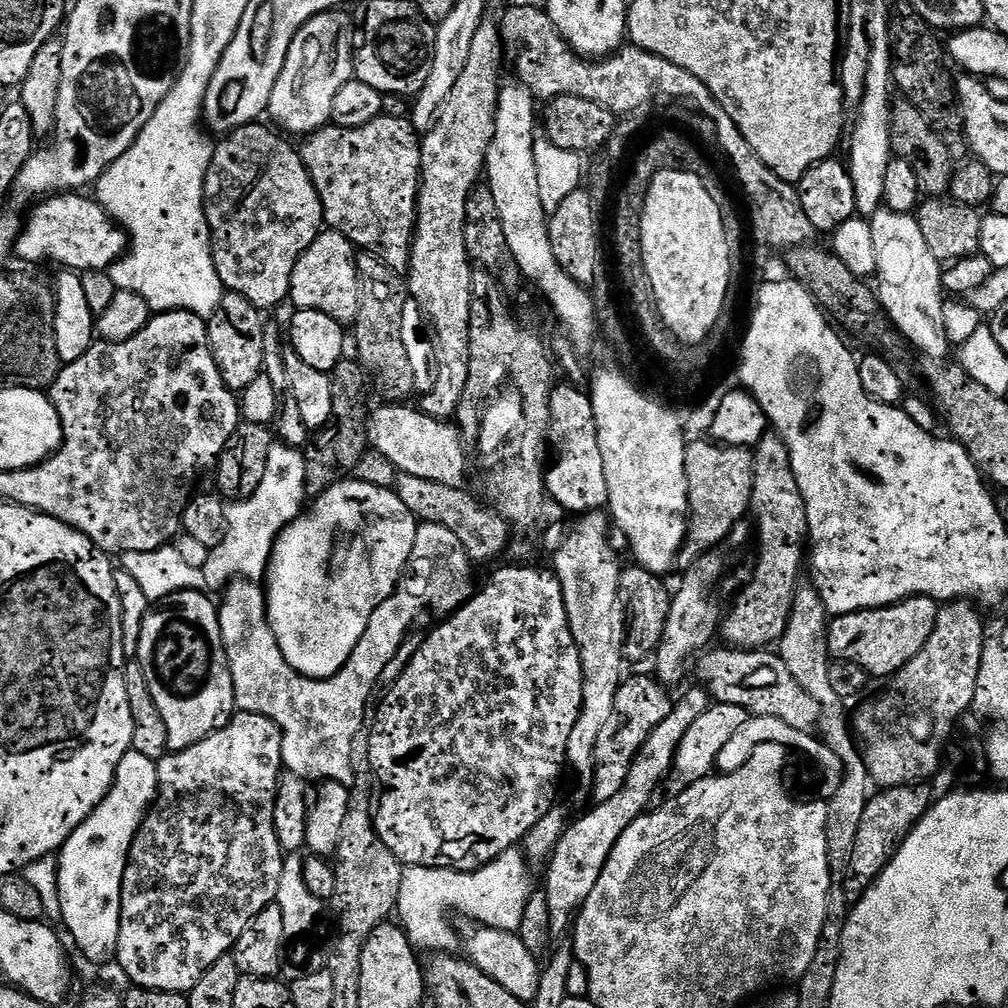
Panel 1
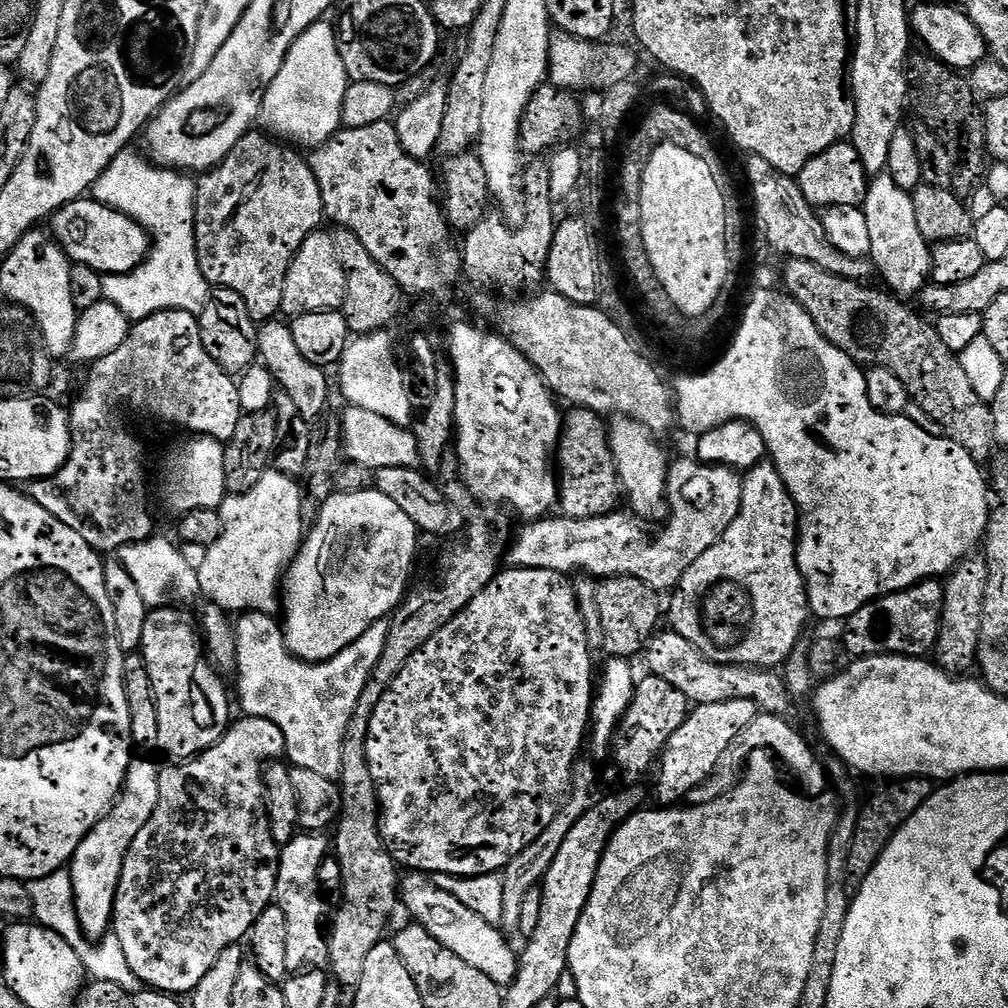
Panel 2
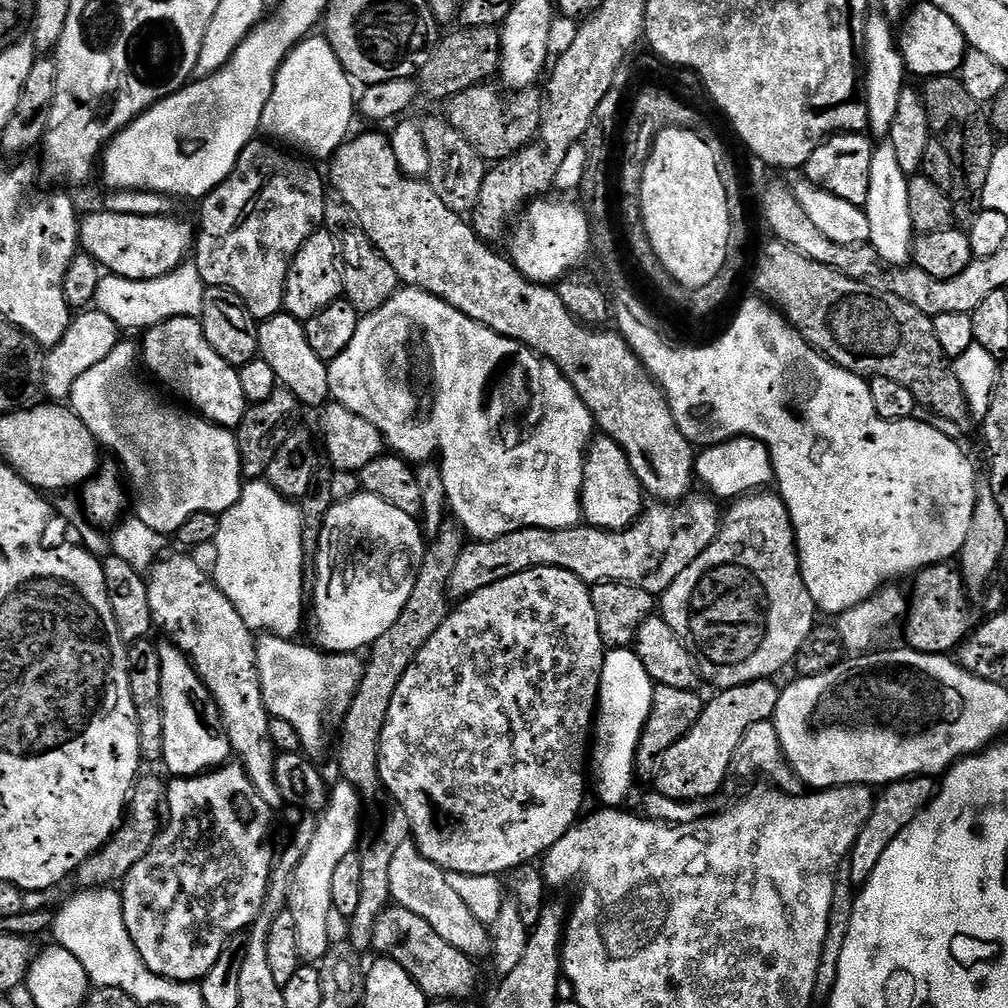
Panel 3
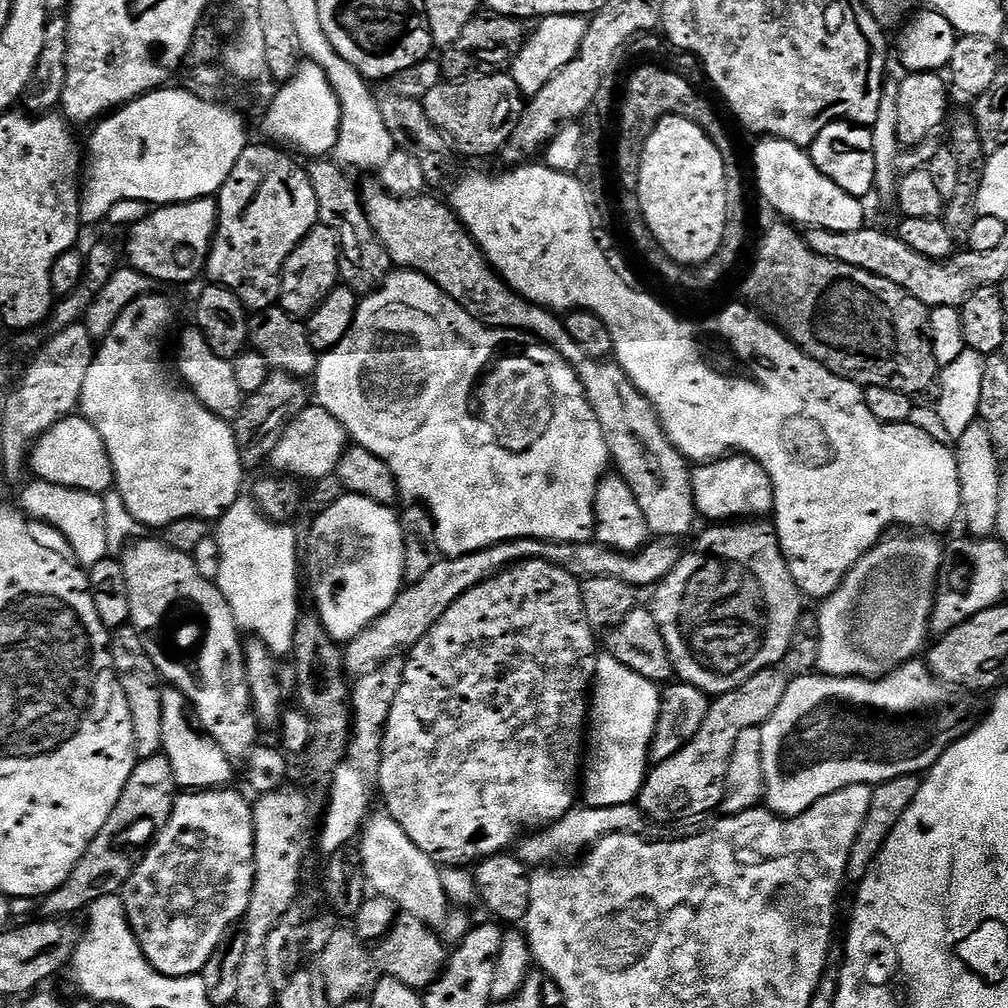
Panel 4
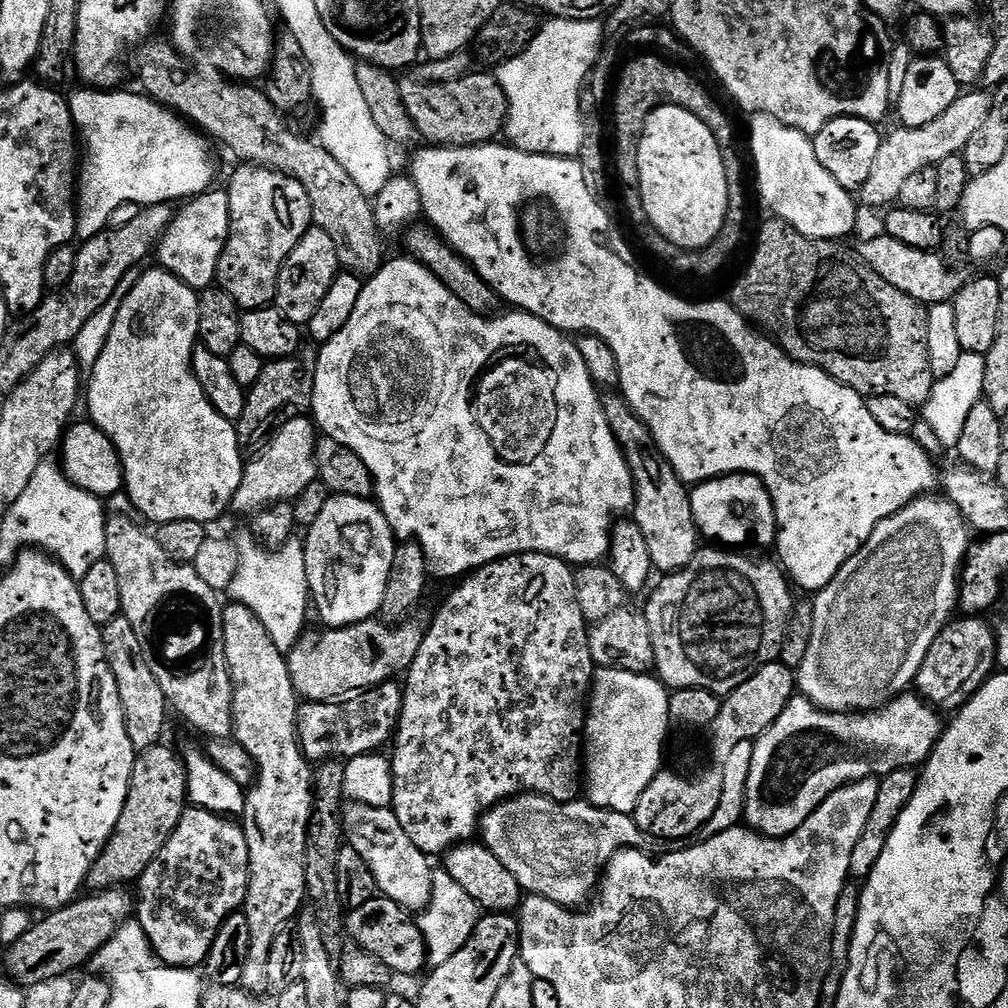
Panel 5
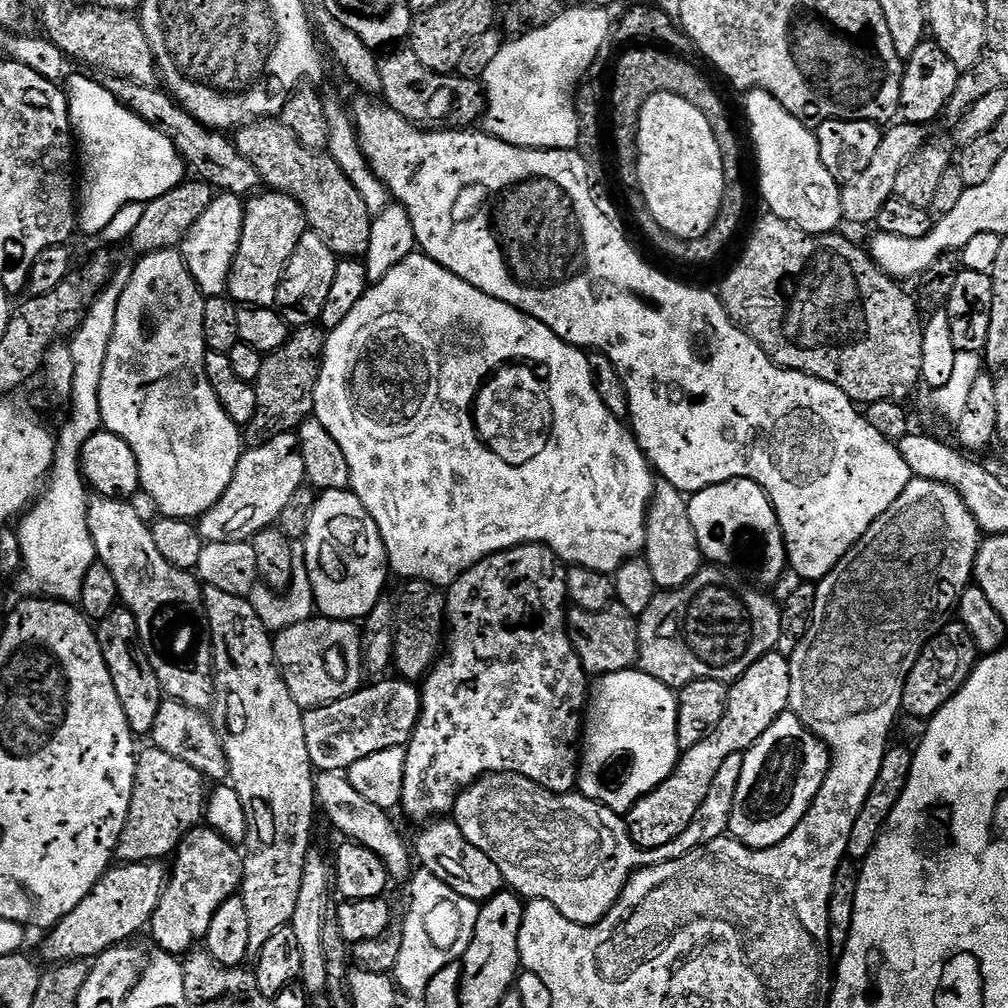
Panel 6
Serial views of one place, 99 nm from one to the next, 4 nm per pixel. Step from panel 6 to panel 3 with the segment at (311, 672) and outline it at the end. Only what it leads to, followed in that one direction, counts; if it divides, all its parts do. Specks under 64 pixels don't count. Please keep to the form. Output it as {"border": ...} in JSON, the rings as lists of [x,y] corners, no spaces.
{"border":[[[689,495],[675,506],[649,507],[625,532],[604,532],[601,528],[587,526],[560,531],[524,528],[507,532],[497,540],[473,543],[473,548],[457,555],[456,565],[448,574],[447,595],[459,602],[494,582],[502,582],[502,578],[531,568],[561,568],[589,586],[629,584],[653,594],[663,594],[674,578],[678,578],[720,533],[721,505],[707,495],[696,495]]]}

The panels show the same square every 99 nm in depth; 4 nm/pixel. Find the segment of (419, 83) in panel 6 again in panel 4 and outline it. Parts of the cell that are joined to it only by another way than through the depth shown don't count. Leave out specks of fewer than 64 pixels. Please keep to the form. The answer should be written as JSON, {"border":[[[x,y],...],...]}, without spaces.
{"border":[[[497,74],[442,82],[424,96],[422,103],[430,122],[448,137],[459,155],[461,152],[464,156],[492,156],[514,134],[524,113],[526,97],[511,74]]]}

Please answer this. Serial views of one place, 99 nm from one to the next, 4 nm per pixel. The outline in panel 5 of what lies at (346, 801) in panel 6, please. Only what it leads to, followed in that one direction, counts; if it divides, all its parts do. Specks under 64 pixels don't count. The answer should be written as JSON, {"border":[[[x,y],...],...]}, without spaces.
{"border":[[[352,802],[343,809],[342,823],[347,847],[353,848],[362,858],[362,862],[370,866],[370,874],[374,874],[377,893],[381,897],[392,899],[403,909],[421,910],[425,908],[431,900],[431,878],[434,868],[432,864],[428,865],[429,857],[425,852],[418,850],[418,846],[410,842],[410,834],[402,830],[402,822],[398,822],[396,815],[391,810],[381,810],[378,806],[366,806]]]}

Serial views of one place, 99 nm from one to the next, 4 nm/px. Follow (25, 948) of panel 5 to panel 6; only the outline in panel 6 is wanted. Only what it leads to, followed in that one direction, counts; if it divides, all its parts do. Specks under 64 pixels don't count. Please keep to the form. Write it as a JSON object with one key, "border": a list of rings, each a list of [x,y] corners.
{"border":[[[160,862],[117,863],[109,867],[104,877],[94,886],[94,890],[90,890],[90,894],[86,894],[86,898],[82,898],[82,902],[78,902],[78,906],[74,906],[74,910],[70,910],[70,914],[66,914],[66,918],[62,918],[62,922],[58,922],[45,935],[48,937],[40,948],[41,954],[52,966],[66,964],[70,960],[88,962],[118,944],[131,941],[135,932],[140,932],[143,928],[145,931],[151,925],[152,915],[160,904],[165,883],[166,868]]]}

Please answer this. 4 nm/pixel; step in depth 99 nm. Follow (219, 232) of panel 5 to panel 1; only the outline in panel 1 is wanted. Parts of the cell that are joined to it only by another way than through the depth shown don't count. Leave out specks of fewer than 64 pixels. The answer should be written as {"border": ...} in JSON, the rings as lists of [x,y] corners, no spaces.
{"border":[[[53,194],[41,199],[32,210],[32,217],[29,220],[27,217],[14,249],[15,255],[20,255],[24,260],[53,260],[54,263],[61,264],[61,269],[75,270],[83,274],[89,270],[111,268],[129,247],[125,229],[121,228],[95,199],[88,197],[87,200],[84,194]]]}

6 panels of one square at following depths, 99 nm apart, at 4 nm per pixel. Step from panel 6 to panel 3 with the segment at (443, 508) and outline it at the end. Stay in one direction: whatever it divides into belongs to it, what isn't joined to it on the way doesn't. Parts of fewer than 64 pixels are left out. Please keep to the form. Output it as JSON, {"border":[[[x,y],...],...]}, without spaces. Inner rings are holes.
{"border":[[[401,287],[396,292],[390,302],[386,302],[386,306],[382,306],[378,310],[361,315],[358,330],[354,330],[354,338],[350,338],[350,346],[346,346],[346,350],[342,350],[342,354],[338,354],[338,358],[334,358],[328,364],[328,377],[330,378],[330,396],[335,403],[341,404],[354,414],[358,414],[370,422],[380,435],[384,437],[385,445],[396,456],[405,462],[411,462],[413,465],[419,466],[433,459],[435,452],[440,455],[438,465],[440,468],[442,482],[445,483],[445,498],[447,507],[450,509],[451,515],[456,515],[456,520],[469,532],[470,535],[476,536],[477,541],[497,540],[499,536],[505,536],[507,532],[517,532],[518,529],[534,528],[546,529],[548,531],[560,531],[566,528],[577,527],[582,520],[580,515],[580,492],[581,478],[584,473],[584,453],[587,452],[589,444],[594,439],[594,421],[590,410],[582,402],[582,398],[578,398],[578,394],[574,390],[574,386],[570,386],[570,382],[565,376],[557,375],[555,379],[552,376],[544,379],[544,390],[546,390],[546,398],[542,398],[544,404],[544,426],[542,430],[538,430],[538,434],[534,434],[532,438],[520,438],[516,436],[516,446],[508,448],[506,442],[502,442],[502,408],[492,408],[492,412],[488,412],[484,416],[482,410],[482,394],[504,394],[508,384],[522,374],[526,368],[530,366],[538,366],[542,363],[541,357],[537,356],[532,349],[520,344],[517,340],[511,340],[505,336],[500,336],[494,330],[490,330],[486,326],[482,326],[478,322],[474,322],[466,314],[462,314],[454,306],[450,306],[445,300],[440,300],[434,294],[424,292],[420,288]],[[415,328],[421,328],[424,331],[424,340],[428,343],[428,352],[432,355],[432,384],[436,387],[436,397],[432,400],[432,413],[428,416],[425,424],[419,424],[412,417],[412,400],[408,397],[408,352],[404,348],[400,348],[400,340],[404,340],[411,334]]]}

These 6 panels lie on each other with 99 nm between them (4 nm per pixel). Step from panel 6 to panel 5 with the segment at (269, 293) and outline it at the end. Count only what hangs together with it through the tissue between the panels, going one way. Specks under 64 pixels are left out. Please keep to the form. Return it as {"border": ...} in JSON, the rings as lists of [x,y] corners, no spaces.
{"border":[[[241,163],[226,185],[230,202],[228,240],[218,262],[216,284],[224,289],[241,310],[267,308],[276,299],[278,274],[294,246],[313,227],[306,186],[272,168]]]}

